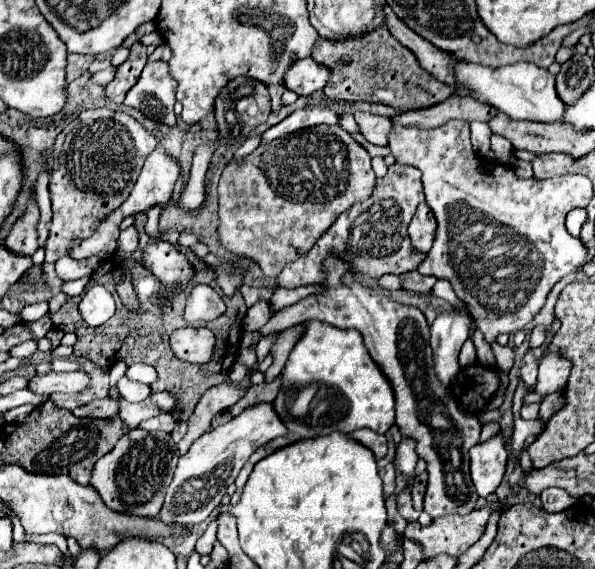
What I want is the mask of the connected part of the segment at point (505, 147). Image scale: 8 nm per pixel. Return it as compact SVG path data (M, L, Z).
M493 136L491 138L491 148L495 148L495 160L497 162L501 162L501 164L507 164L507 160L509 160L509 154L511 154L511 150L513 150L513 146L509 144L509 140L505 140L503 136Z

